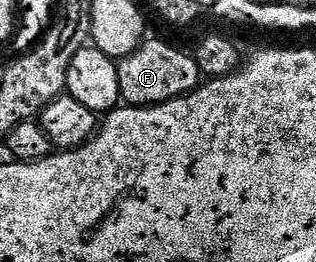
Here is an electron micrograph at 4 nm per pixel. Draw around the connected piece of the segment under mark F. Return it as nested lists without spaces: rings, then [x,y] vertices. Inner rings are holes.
[[[145,40],[140,48],[117,64],[120,96],[129,106],[161,105],[199,89],[202,74],[191,52],[183,53],[164,41]]]

